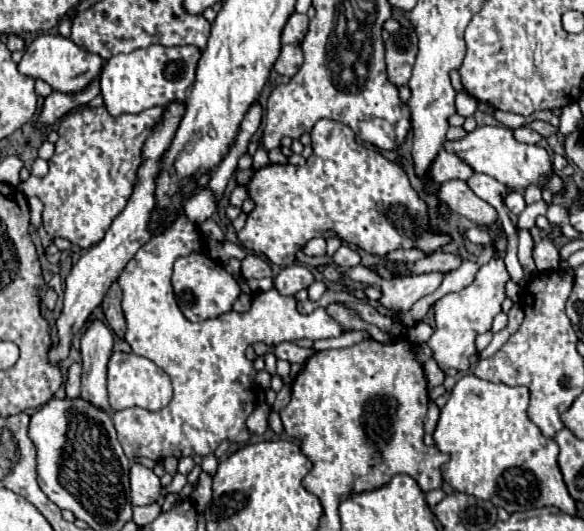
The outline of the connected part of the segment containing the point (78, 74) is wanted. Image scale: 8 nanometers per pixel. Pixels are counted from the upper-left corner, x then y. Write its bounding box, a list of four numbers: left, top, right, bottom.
[19,35,103,93]

